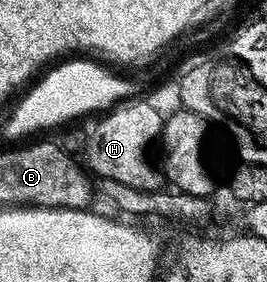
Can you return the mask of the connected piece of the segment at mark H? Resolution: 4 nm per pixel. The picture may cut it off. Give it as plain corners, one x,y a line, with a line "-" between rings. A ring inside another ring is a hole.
123,101
109,112
86,122
90,122
86,126
86,158
95,175
98,173
102,178
120,180
120,184
128,184
132,188
157,190
163,185
164,174
159,167
158,170
154,167
150,159
150,145
153,142
155,145
162,133
158,122
162,110
150,102
136,101

